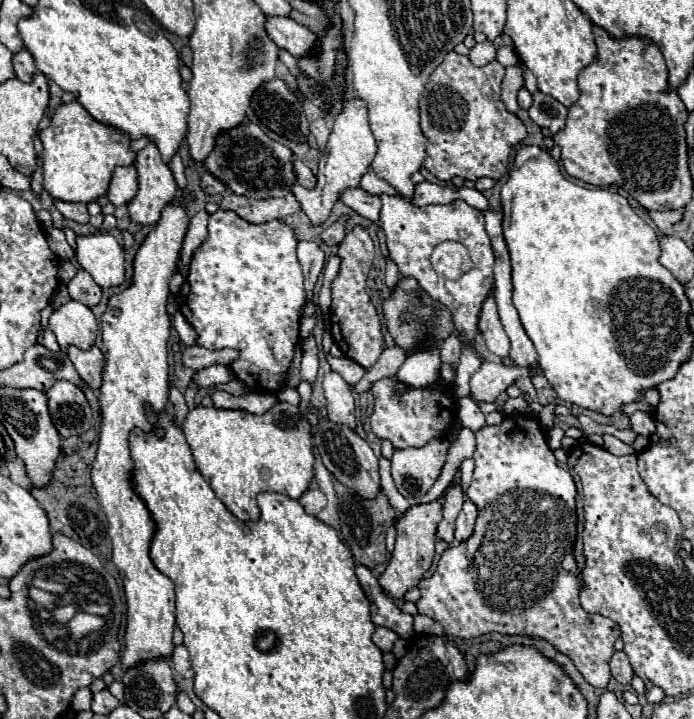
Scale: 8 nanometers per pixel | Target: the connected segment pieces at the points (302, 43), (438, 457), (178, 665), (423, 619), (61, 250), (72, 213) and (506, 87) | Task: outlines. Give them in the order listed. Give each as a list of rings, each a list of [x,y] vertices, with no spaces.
[[[268,17],[266,33],[276,45],[286,49],[296,59],[304,57],[316,43],[316,35],[310,29],[304,29],[304,25],[292,21],[290,17]]]
[[[448,439],[430,441],[420,449],[400,449],[392,457],[392,477],[396,489],[404,497],[424,495],[434,481],[440,477],[440,471],[448,455]]]
[[[178,645],[178,647],[174,649],[174,657],[172,657],[172,663],[174,663],[174,671],[176,671],[180,677],[186,677],[186,679],[192,679],[192,677],[194,677],[192,661],[190,661],[188,649],[186,649],[184,645]]]
[[[414,615],[414,631],[420,635],[444,635],[444,629],[440,623],[426,615]]]
[[[56,227],[48,229],[48,231],[46,231],[46,239],[48,239],[50,249],[58,255],[60,261],[70,261],[70,259],[74,259],[74,251],[72,251],[72,247],[68,245],[62,229],[56,229]]]
[[[54,201],[56,209],[66,217],[66,219],[72,219],[76,223],[88,223],[88,209],[84,203],[68,203],[68,201]]]
[[[518,65],[506,67],[506,77],[502,81],[502,101],[508,111],[516,113],[518,111],[518,101],[516,95],[524,87],[524,71]]]

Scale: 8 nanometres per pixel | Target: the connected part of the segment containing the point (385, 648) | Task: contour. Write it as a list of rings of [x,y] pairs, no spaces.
[[[376,627],[374,635],[372,635],[374,645],[376,645],[376,647],[378,647],[382,653],[392,651],[392,645],[394,645],[394,641],[396,641],[396,639],[398,639],[398,635],[396,635],[394,631],[386,629],[386,627]]]

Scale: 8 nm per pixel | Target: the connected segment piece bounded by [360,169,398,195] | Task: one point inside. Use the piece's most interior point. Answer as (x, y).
(371, 183)

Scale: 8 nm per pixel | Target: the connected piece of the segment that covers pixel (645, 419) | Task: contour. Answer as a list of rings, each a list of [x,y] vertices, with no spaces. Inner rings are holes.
[[[636,411],[632,417],[630,417],[630,427],[632,431],[636,431],[638,435],[652,435],[654,433],[654,421],[652,421],[652,415],[650,413],[644,413],[644,411]]]

